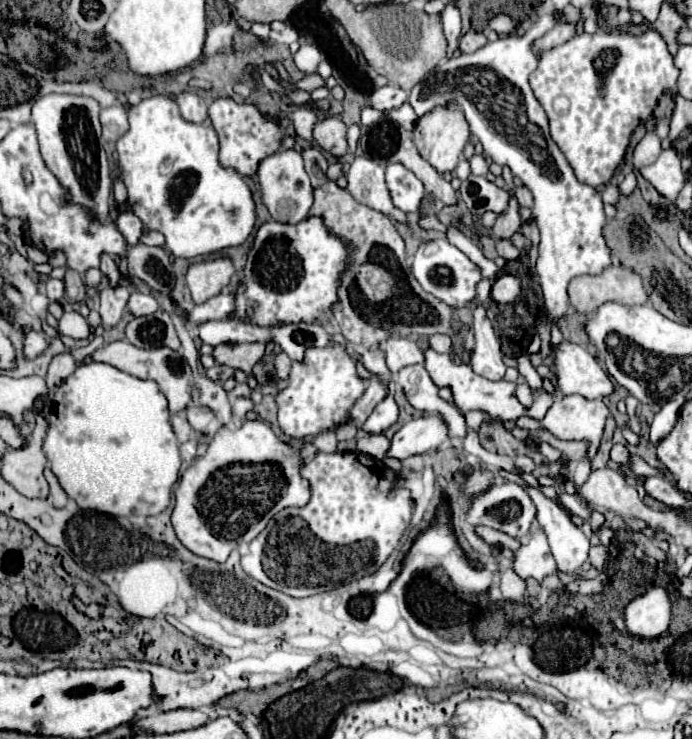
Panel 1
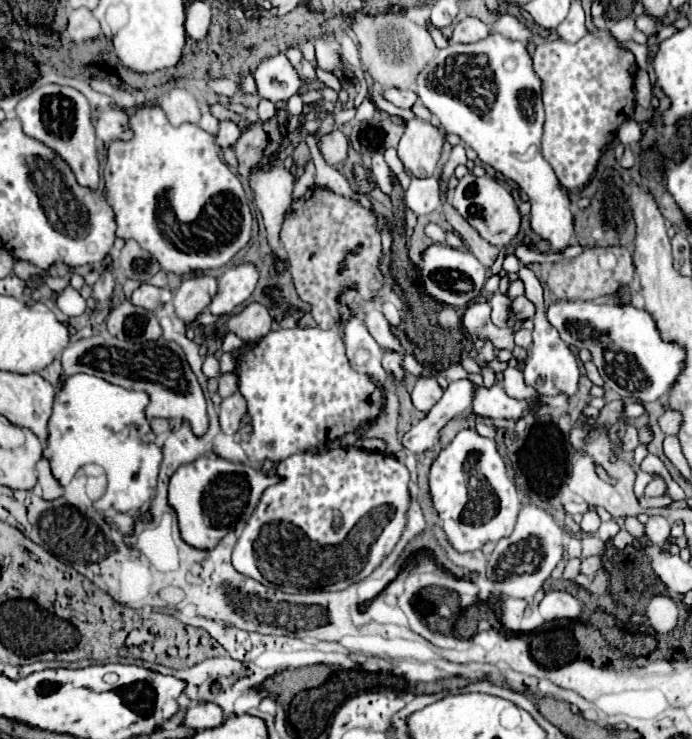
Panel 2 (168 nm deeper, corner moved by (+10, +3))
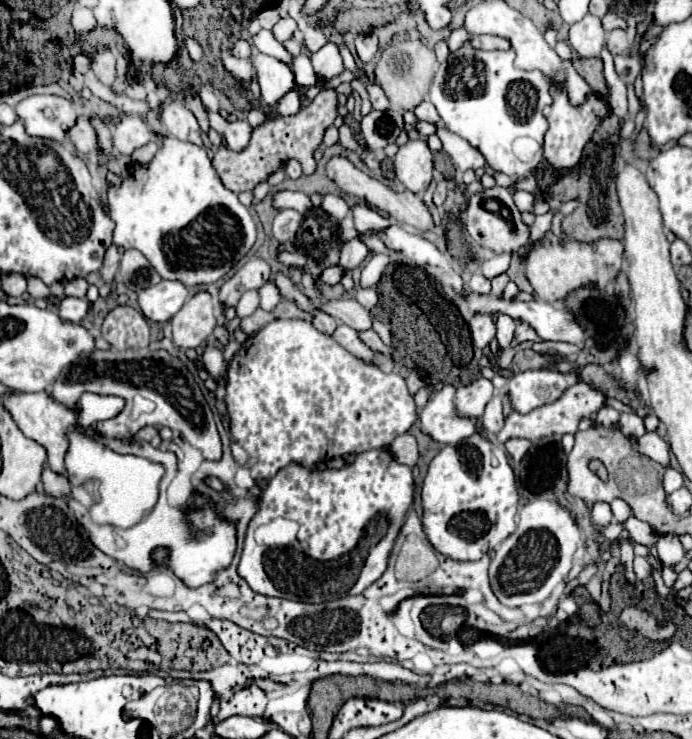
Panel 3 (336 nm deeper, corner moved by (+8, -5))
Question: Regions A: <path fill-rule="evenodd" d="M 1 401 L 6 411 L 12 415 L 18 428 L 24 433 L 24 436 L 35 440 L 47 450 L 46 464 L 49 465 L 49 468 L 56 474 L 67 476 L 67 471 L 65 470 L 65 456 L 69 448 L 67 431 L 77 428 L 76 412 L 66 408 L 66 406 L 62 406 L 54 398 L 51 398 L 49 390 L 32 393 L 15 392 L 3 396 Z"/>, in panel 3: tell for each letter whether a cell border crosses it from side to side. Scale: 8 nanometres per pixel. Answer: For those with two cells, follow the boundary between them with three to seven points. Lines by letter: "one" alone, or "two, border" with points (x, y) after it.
A: one

